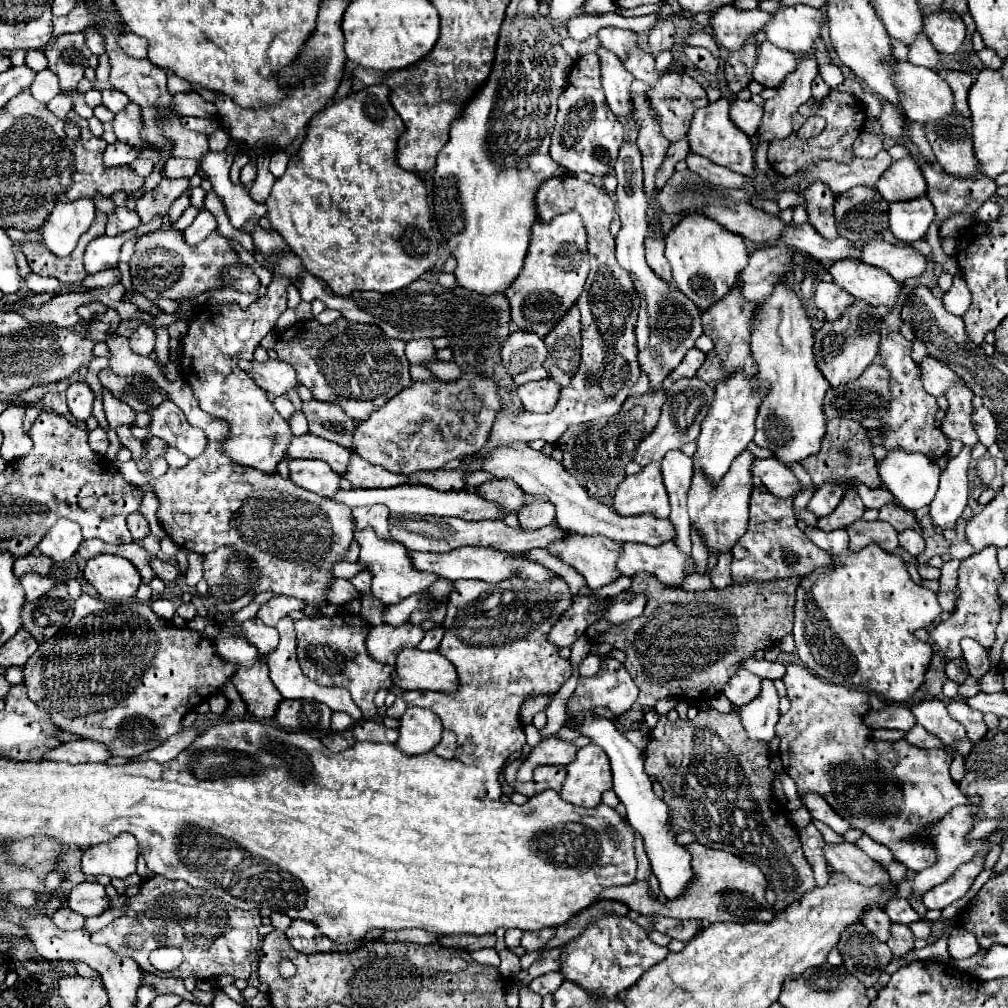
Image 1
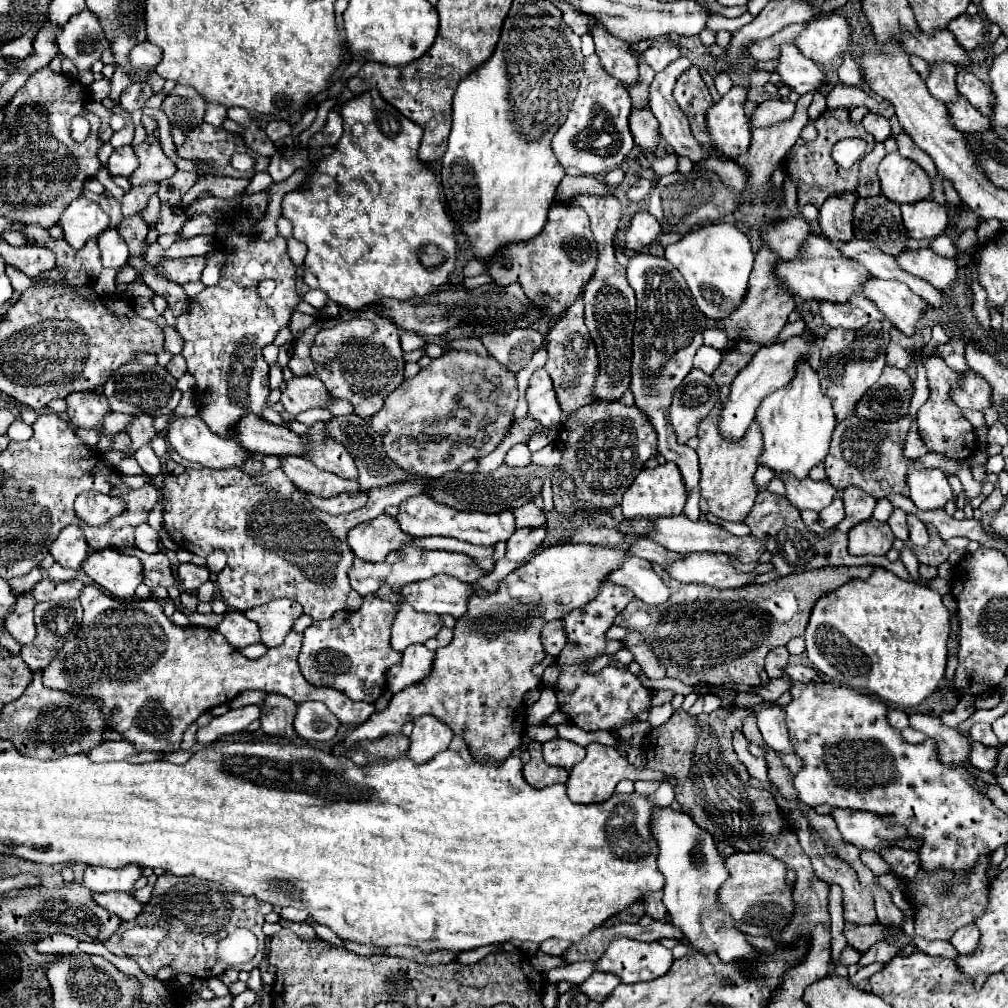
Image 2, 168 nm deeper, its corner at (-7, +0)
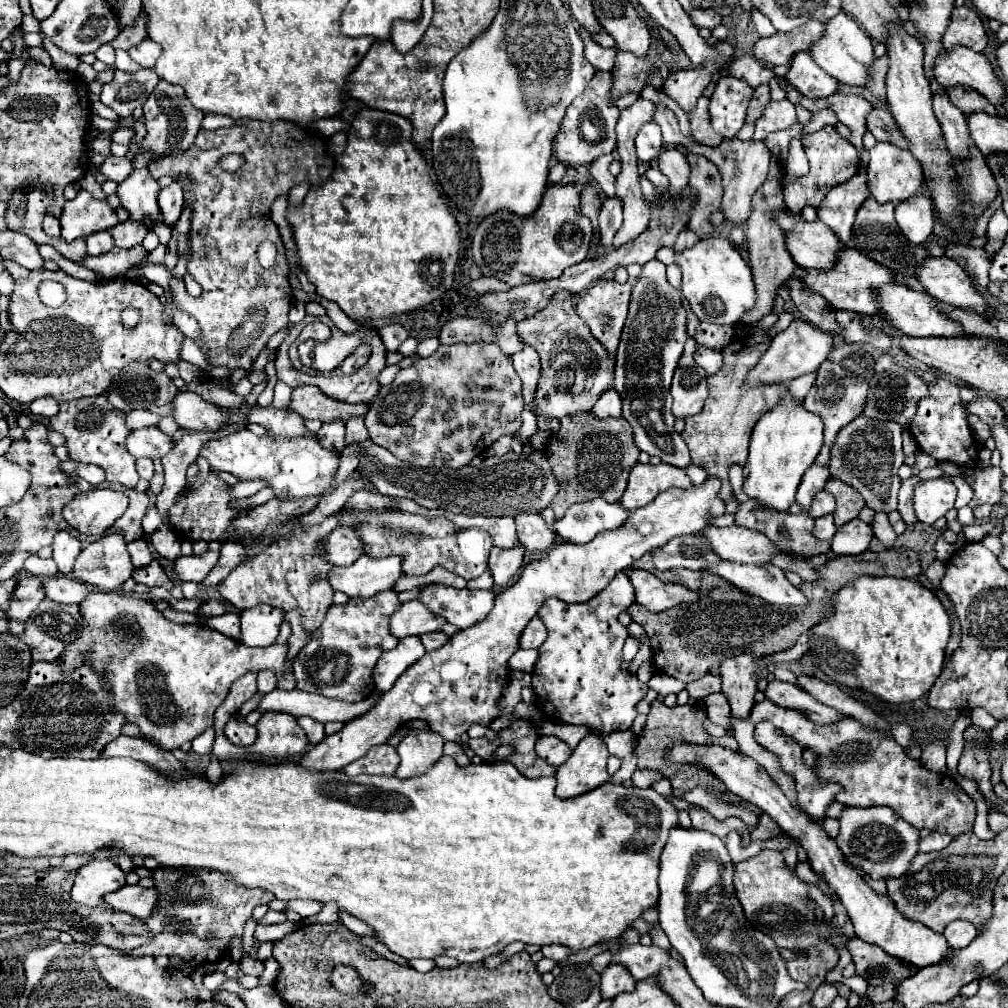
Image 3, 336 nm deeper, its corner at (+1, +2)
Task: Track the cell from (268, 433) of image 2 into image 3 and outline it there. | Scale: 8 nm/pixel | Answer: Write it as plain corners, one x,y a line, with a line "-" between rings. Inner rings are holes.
179,391
173,397
171,417
187,431
221,431
223,425
231,423
233,413
217,407
215,403
203,401
193,391

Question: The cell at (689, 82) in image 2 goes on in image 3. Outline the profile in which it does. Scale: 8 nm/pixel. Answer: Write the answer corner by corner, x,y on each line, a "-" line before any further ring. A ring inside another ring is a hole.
699,99
697,109
693,109
693,113
689,113
689,121
691,121
691,135
697,143
707,145
707,147
719,147
721,145
721,137
719,133
713,131
711,121
709,121
709,99

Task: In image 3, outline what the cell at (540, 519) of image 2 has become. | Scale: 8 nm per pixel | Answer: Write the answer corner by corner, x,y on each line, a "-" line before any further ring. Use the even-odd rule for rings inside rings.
525,515
517,517
517,535
521,545
525,545
527,551
531,553
547,553
555,545
555,533
551,527
543,521
541,515

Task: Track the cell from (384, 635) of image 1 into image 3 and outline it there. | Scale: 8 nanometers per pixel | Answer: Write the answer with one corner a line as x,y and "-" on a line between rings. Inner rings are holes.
409,601
401,605
399,611
391,617
391,633
395,637
409,637
409,635
423,635
429,631
441,631
447,621
441,615
431,613
421,601

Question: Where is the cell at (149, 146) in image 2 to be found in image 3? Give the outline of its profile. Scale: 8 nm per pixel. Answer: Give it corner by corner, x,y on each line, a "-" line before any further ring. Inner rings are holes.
133,169
133,173
123,183
119,183
119,189
117,189
117,195
121,197
121,205
131,213
131,219
143,223
149,229
163,223
163,217
157,205
157,193
159,193
159,185
157,181
151,179
147,169

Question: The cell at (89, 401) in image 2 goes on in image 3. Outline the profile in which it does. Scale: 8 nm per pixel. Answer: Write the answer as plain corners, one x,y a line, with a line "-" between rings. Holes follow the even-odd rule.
83,397
71,399
59,405
59,413
49,417
49,427
65,435
65,447
69,451
69,459
75,463
93,463
105,471
105,479
109,483
121,483
125,487
135,487
139,475
135,471
135,457
125,447
125,439
131,435
131,429
125,423
127,413
113,409
107,397

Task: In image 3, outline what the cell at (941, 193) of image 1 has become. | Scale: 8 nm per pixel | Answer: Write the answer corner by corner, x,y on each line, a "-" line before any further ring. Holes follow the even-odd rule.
873,107
867,115
867,129
875,135
877,141
889,141
893,145
907,149
905,137
901,137
901,131
897,129
897,123
893,121
893,115
889,113
889,109

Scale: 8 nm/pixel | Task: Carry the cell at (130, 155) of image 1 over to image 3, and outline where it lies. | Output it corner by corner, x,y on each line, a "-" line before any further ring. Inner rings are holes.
109,155
109,157
103,161
103,165
101,165
101,173
103,173
107,179
115,181
115,183
125,181
125,179
131,175
131,171
133,171
133,167
131,167
131,161
129,161
127,157

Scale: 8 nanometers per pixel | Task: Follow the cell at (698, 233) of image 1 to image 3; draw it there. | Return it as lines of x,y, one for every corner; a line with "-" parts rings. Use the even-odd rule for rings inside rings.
707,237
697,245
685,249
683,253
675,253
671,247
661,247
657,251
657,259
665,265
677,263
683,271
683,297
689,301
691,311
705,323
715,325
733,325
741,319
745,311
755,305
755,285
751,267
741,257
739,249
723,239
723,237

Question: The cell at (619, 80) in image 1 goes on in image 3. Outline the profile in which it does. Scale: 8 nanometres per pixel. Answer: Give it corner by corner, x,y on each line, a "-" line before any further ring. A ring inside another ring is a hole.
653,121
645,123
637,137
635,137
635,149
637,149
637,157
639,161
647,163
659,157
661,149
663,149
663,139
661,139
661,129
657,129
657,125
653,125

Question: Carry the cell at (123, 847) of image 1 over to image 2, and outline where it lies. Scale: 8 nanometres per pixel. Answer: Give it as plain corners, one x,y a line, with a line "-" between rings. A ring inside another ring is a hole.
89,865
83,873
83,885
87,889
91,889
93,893
129,891
129,889
133,889
133,885
141,877
141,873
143,873
143,869
139,865
127,865
121,869

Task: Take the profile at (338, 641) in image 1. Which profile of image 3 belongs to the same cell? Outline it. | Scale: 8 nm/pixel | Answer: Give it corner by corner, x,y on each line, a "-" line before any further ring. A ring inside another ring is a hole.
391,589
369,599
349,599
347,605
329,607
321,629
317,629
293,661
297,689
345,701
361,701
369,697
375,691
371,673
377,659
399,641
389,633
389,619
399,607
397,593

